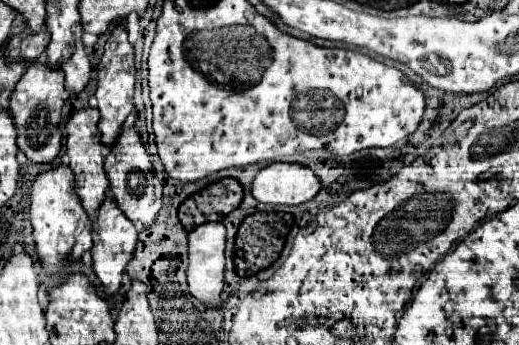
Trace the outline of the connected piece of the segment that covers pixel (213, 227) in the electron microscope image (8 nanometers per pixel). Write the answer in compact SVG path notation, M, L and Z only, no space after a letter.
M220 221L202 223L188 235L188 291L204 305L208 307L220 307L222 305L222 293L224 293L224 247L226 247L226 227Z

